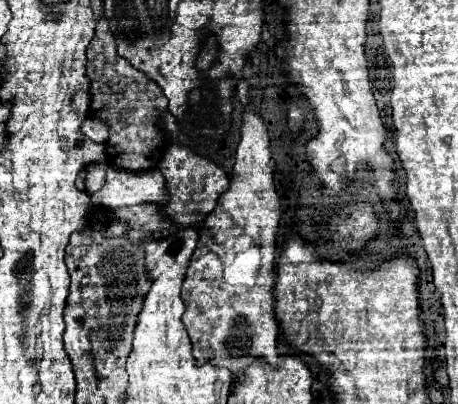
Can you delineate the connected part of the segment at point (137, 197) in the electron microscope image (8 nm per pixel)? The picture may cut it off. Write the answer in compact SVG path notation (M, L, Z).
M108 166L104 188L90 198L96 208L118 210L144 202L168 202L168 192L160 171L128 172Z

